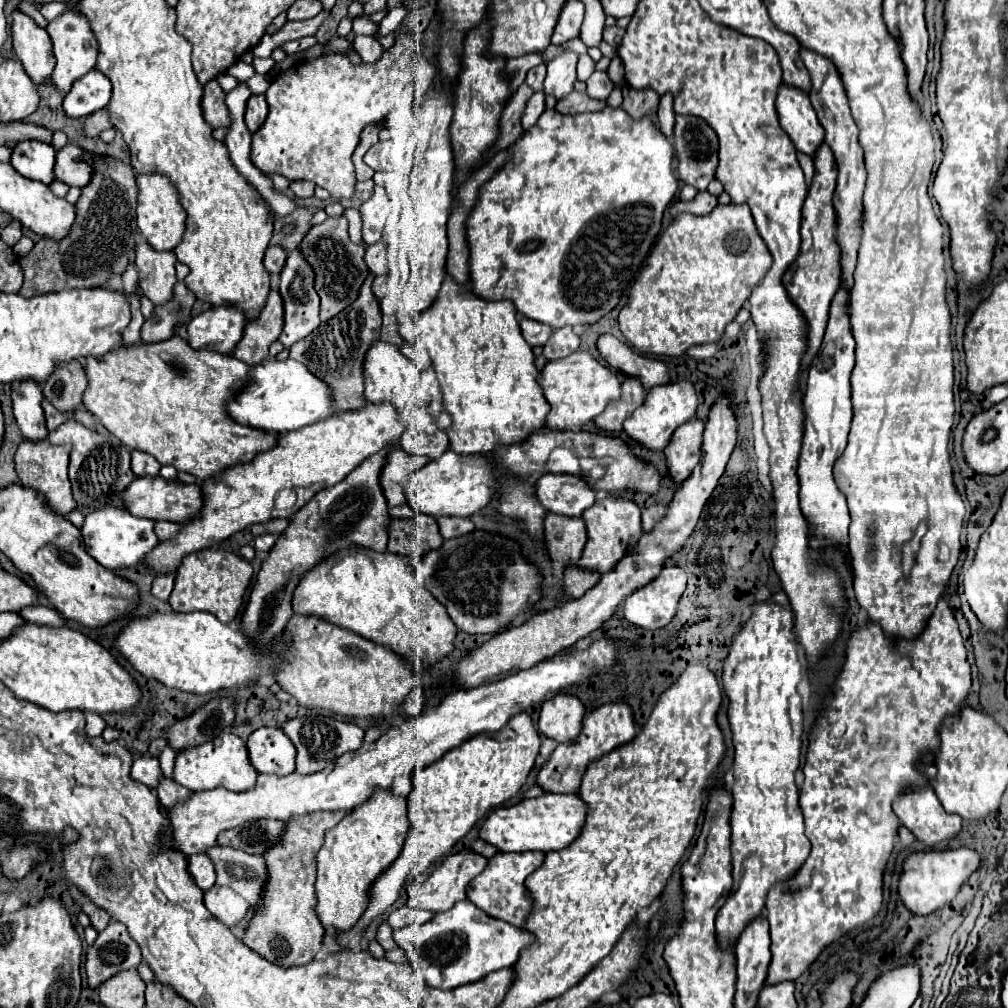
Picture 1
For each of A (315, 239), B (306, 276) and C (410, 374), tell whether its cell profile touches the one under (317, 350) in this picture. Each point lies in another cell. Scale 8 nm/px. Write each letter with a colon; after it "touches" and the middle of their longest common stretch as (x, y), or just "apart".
A: touches (349, 305)
B: touches (306, 336)
C: touches (363, 373)

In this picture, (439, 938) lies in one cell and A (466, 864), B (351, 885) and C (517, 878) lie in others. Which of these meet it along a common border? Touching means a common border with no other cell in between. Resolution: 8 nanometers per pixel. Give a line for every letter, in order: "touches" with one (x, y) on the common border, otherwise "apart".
A: touches (451, 907)
B: apart
C: touches (491, 915)

